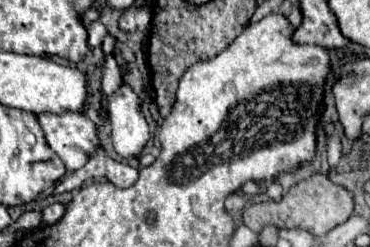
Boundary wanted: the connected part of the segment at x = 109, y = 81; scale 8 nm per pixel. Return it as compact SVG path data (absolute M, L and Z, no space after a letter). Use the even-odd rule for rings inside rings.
M110 54L105 58L102 74L102 92L108 97L112 95L123 82L114 54Z

